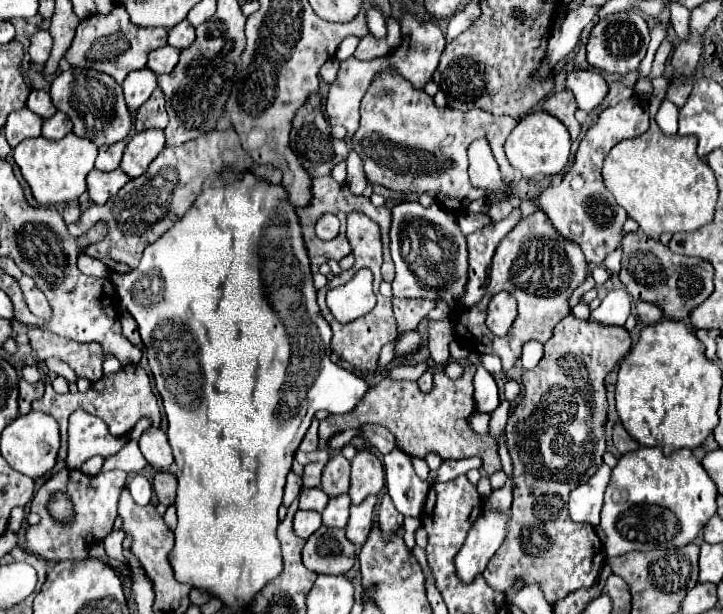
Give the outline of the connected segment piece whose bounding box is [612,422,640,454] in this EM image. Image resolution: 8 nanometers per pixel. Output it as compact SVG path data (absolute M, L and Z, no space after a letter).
M620 422L614 424L612 440L614 440L614 446L616 446L616 450L618 450L620 454L626 454L626 452L632 452L632 450L638 450L638 448L640 448L640 444L634 442L634 440L626 434L626 430L624 430L624 426L622 426Z

